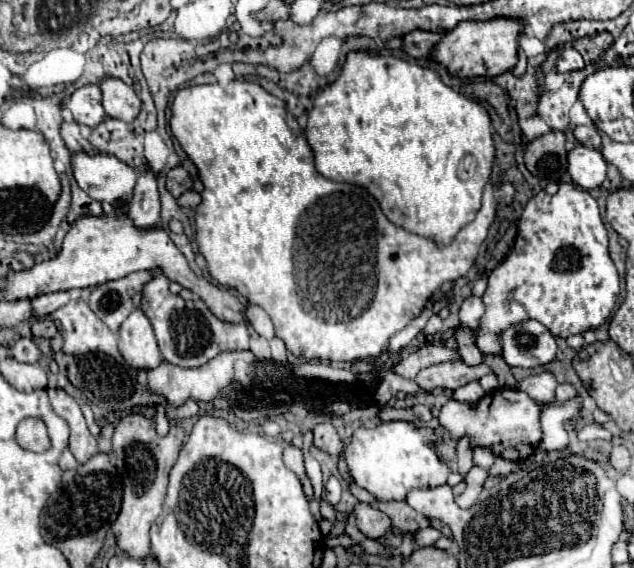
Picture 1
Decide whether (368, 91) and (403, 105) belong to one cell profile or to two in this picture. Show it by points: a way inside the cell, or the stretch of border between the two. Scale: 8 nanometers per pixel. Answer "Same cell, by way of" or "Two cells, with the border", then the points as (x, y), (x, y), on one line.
Same cell, by way of (389, 91)

